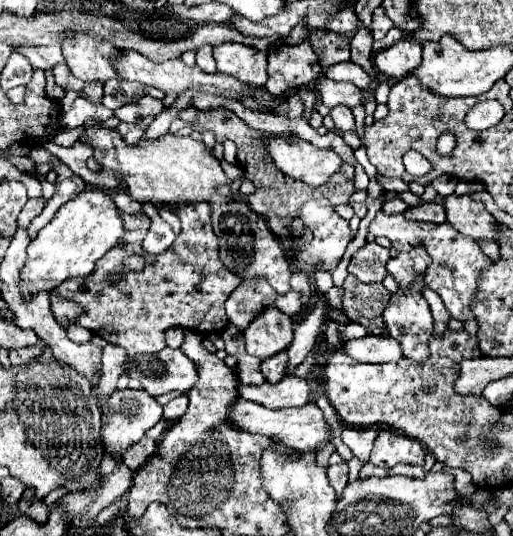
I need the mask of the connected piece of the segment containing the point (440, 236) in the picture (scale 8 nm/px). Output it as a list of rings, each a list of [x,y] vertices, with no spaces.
[[[378,213],[376,219],[370,223],[370,233],[374,237],[378,235],[388,237],[392,241],[392,247],[404,251],[412,249],[414,245],[424,245],[432,257],[432,265],[428,267],[426,273],[426,285],[430,285],[430,289],[434,289],[442,297],[448,313],[454,319],[458,321],[476,319],[472,311],[472,301],[474,301],[474,293],[478,293],[478,277],[482,275],[484,269],[492,265],[492,259],[482,253],[480,245],[474,239],[462,237],[462,233],[458,233],[448,221],[442,225],[430,225],[430,223],[408,221],[404,219],[404,215],[386,217],[384,213]]]

